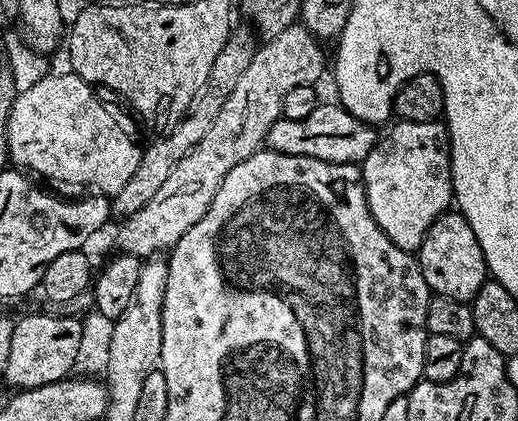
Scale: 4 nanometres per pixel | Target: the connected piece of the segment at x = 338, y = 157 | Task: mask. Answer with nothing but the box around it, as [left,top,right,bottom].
[267,103,378,165]

